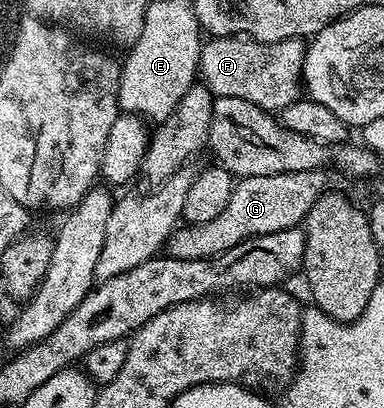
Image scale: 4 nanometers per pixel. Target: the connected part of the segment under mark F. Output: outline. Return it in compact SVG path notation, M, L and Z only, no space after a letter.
M240 34L215 36L202 43L199 80L214 97L247 98L247 102L255 102L255 106L264 112L279 114L299 99L303 88L301 71L306 47L306 41L301 38L268 44Z

